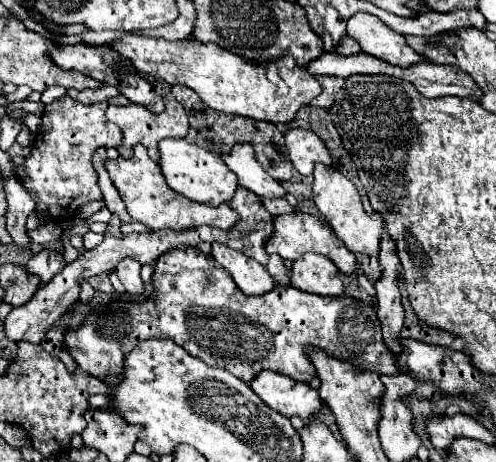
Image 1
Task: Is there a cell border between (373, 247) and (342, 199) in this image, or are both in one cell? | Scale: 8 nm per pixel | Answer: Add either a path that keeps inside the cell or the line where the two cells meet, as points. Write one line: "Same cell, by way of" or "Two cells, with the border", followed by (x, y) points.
Same cell, by way of (360, 223)

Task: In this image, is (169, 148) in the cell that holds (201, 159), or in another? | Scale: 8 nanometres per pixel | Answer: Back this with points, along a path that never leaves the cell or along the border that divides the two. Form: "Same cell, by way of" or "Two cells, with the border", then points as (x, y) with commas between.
Same cell, by way of (201, 153)

